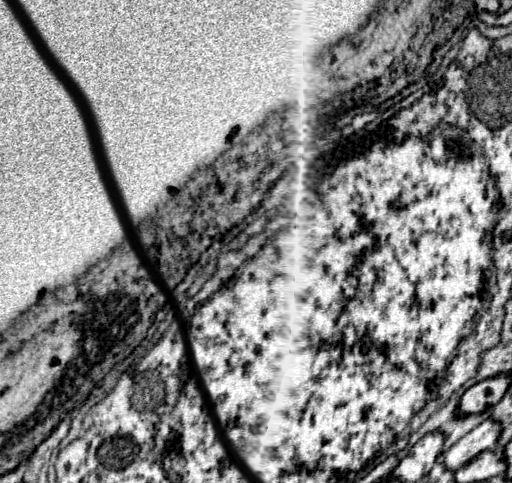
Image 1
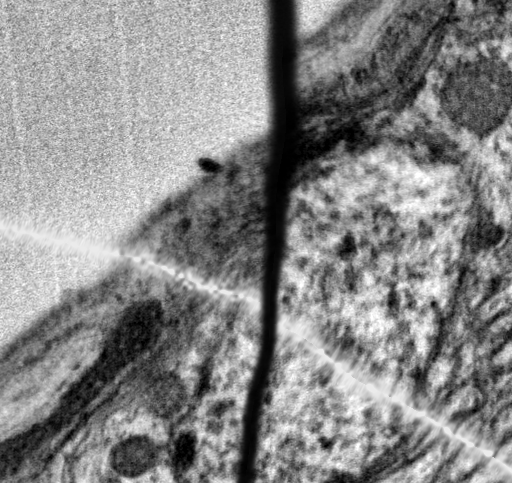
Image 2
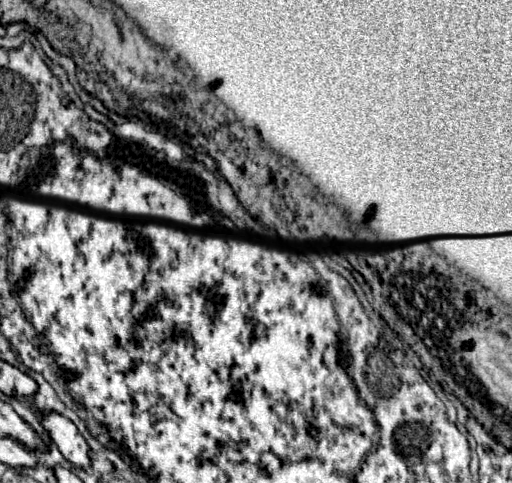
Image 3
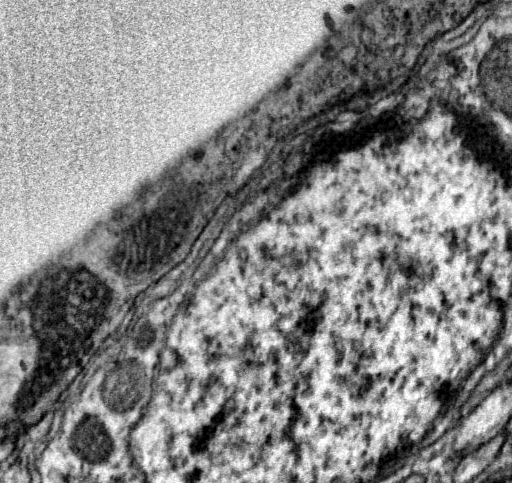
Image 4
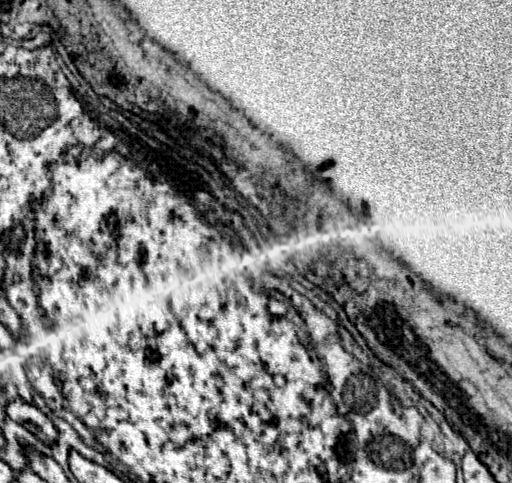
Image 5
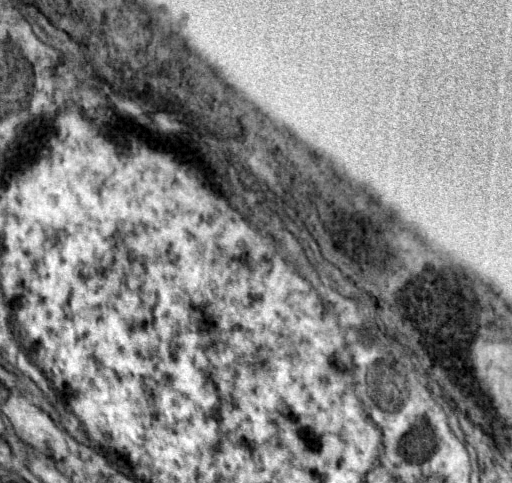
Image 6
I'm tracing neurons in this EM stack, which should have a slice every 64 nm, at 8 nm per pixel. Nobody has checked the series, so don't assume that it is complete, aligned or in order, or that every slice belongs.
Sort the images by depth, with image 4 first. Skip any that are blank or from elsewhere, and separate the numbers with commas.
4, 6, 3, 1, 2, 5

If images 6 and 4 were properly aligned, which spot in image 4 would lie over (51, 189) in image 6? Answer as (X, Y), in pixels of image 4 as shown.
(460, 189)

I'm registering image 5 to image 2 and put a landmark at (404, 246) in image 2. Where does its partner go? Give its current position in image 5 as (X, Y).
(88, 249)

